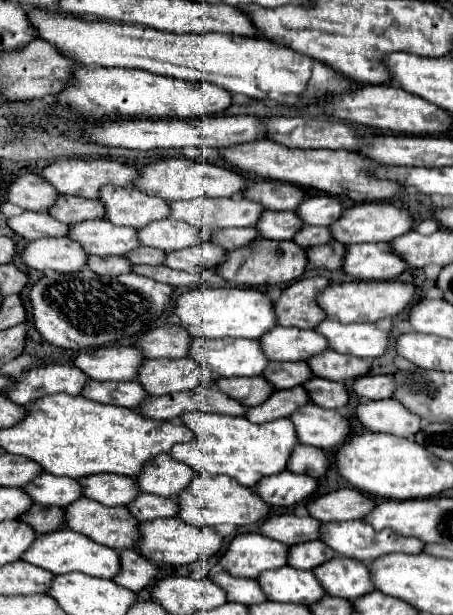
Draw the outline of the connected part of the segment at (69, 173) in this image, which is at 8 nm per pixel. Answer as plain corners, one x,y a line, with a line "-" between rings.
65,158
65,160
57,160
49,166
43,168
41,178
47,180
59,194
73,194
73,196
83,196
83,198
97,198
99,196
99,188
105,184
113,184
113,186
129,186
131,180
137,178
137,168
135,166
127,166
115,160
75,160
75,158

